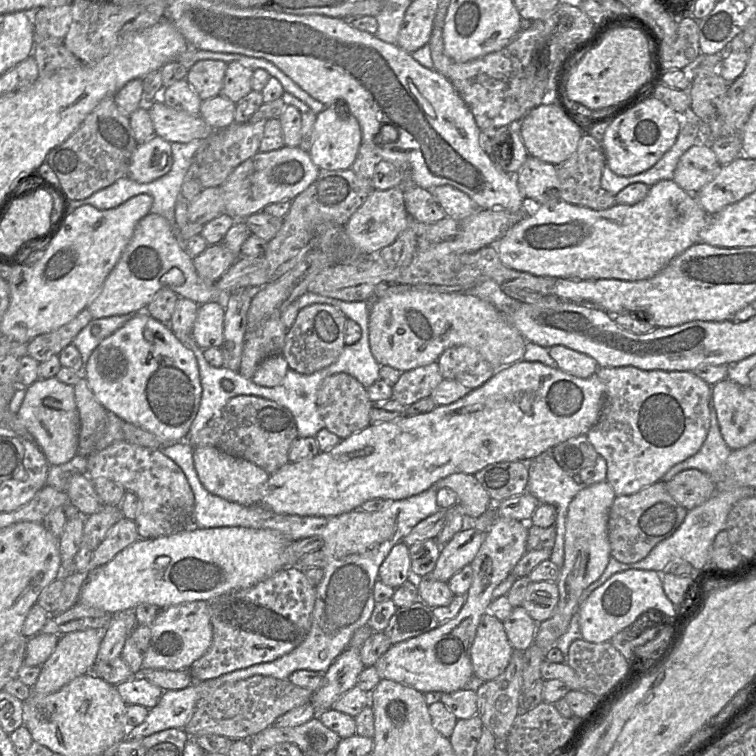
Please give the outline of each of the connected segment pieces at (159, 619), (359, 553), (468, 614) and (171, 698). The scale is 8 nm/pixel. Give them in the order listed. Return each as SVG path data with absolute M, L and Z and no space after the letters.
M199 600L160 609L150 629L151 640L143 652L142 668L170 671L189 669L212 644L213 627L209 602Z
M434 484L429 489L421 492L420 494L417 494L417 495L414 495L414 496L408 497L406 499L402 499L402 500L387 501L388 504L382 510L380 510L378 512L373 512L373 513L369 513L369 512L363 511L361 509L357 509L357 510L343 513L343 514L340 514L337 516L324 517L324 516L298 516L298 515L276 514L276 513L272 512L273 518L267 518L266 525L270 525L270 526L272 525L274 527L267 528L267 529L274 529L274 530L281 532L289 541L294 541L294 540L298 540L301 538L308 538L311 536L319 536L323 540L324 544L323 544L322 549L320 549L320 550L323 551L323 553L325 555L326 563L325 563L325 566L323 568L324 576L323 576L322 580L320 581L320 583L316 586L316 600L315 600L314 609L312 612L311 627L310 627L310 630L309 630L306 638L304 639L304 641L298 647L296 647L294 650L292 650L291 652L277 658L276 660L274 660L272 662L255 664L255 665L249 666L247 668L235 670L233 672L224 674L224 675L218 677L218 679L220 679L220 682L234 683L234 682L237 682L240 680L245 680L245 679L250 678L250 677L255 676L255 675L270 676L270 677L277 678L277 679L288 679L289 676L294 671L302 670L302 669L325 673L329 669L329 667L332 665L334 660L348 647L350 639L353 636L354 632L358 628L368 624L369 619L372 615L372 612L373 612L373 610L375 608L375 604L376 604L376 602L374 600L374 596L373 596L373 588L374 588L374 585L375 585L375 583L379 577L379 568L380 568L381 564L383 563L383 561L388 556L388 554L390 553L391 549L397 543L402 542L403 538L405 536L407 536L410 533L410 531L413 529L413 527L416 526L420 521L424 520L425 518L433 515L434 513L436 513L437 511L440 510L440 508L437 504L437 491L438 490L435 488L435 484Z
M498 518L486 533L476 557L471 562L473 579L465 603L456 617L440 623L435 629L391 645L373 665L381 679L410 686L422 693L455 692L464 689L474 675L470 648L478 625L493 600L494 589L512 572L527 552L528 523Z
M198 683L180 690L165 690L146 719L128 730L125 739L146 737L169 728L184 728L191 720L198 701Z

